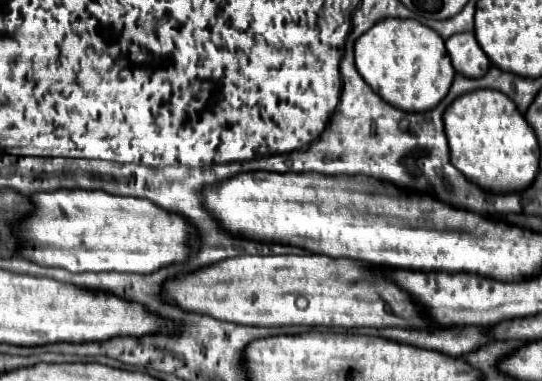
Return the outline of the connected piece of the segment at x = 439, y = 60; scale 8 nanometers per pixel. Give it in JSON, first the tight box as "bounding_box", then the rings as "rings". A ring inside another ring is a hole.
{"bounding_box":[354,19,456,113],"rings":[[[382,19],[354,45],[356,67],[364,81],[392,107],[424,113],[448,95],[456,69],[450,63],[444,39],[414,19]]]}

